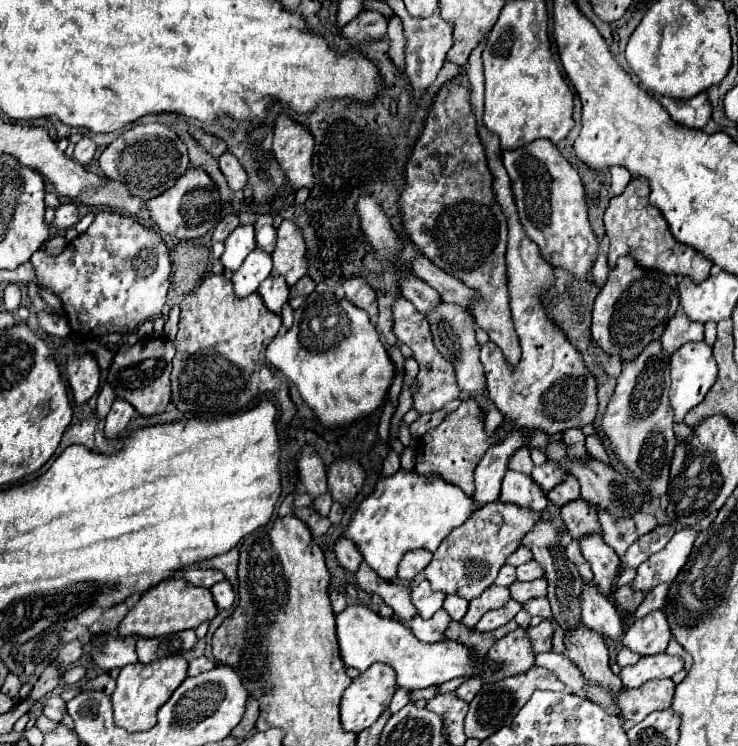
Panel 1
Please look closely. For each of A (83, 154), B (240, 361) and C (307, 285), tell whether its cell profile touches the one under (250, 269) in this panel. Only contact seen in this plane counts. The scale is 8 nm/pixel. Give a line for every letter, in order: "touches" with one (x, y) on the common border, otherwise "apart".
A: apart
B: touches (237, 294)
C: apart

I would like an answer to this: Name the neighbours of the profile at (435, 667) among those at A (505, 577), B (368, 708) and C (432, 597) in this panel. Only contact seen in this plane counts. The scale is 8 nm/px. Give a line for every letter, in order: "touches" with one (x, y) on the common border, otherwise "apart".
A: apart
B: touches (386, 665)
C: apart

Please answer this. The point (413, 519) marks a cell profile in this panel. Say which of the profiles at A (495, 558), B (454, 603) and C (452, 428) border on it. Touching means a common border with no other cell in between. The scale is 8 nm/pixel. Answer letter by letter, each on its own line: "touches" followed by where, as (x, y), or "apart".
A: touches (453, 529)
B: apart
C: touches (443, 480)

